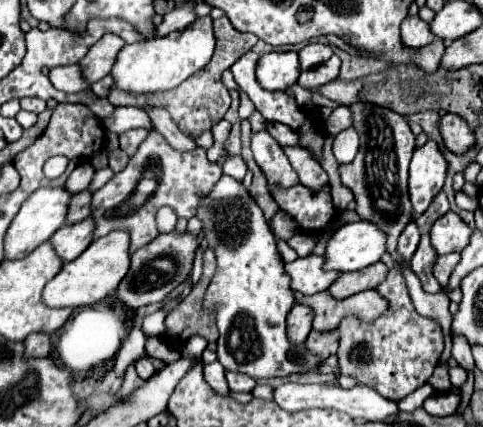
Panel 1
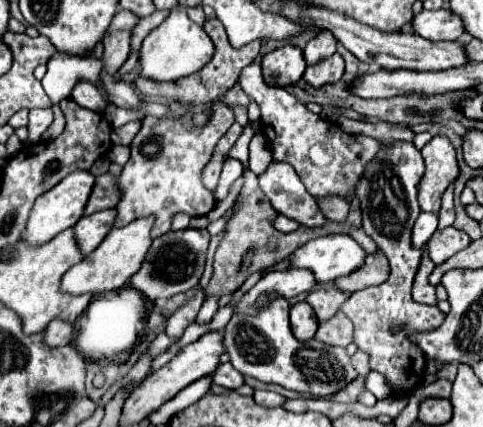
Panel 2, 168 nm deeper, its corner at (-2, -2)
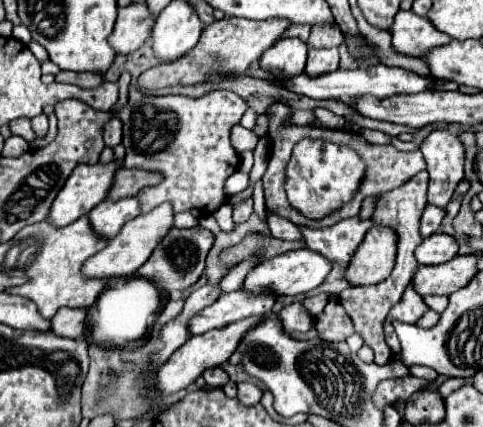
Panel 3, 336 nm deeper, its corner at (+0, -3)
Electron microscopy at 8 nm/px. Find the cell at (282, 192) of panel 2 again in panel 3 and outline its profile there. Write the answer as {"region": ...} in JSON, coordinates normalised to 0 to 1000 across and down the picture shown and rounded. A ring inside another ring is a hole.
{"region":[[[737,504],[725,513],[708,513],[675,536],[625,532],[625,550],[638,583],[671,597],[675,607],[716,630],[766,532],[770,532],[770,513],[745,513]]]}

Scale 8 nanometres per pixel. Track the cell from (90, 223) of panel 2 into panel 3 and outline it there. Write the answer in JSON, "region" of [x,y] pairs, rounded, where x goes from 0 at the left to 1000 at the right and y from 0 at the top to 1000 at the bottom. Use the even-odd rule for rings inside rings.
{"region":[[[265,461],[265,466],[244,466],[244,471],[219,466],[215,475],[199,480],[182,508],[186,508],[195,541],[207,555],[232,560],[248,546],[248,536],[257,532],[261,518],[269,518],[286,504],[290,504],[286,461]]]}

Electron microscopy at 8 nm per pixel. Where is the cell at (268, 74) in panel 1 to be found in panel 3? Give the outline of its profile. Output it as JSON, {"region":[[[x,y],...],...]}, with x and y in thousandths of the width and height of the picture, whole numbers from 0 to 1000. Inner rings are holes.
{"region":[[[580,91],[538,133],[538,157],[555,162],[559,171],[629,171],[638,110],[621,91]]]}

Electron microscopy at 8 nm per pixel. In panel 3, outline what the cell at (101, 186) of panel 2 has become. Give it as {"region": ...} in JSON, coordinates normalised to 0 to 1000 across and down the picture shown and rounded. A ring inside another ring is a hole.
{"region":[[[253,391],[248,405],[240,405],[240,438],[232,438],[232,452],[224,466],[257,466],[286,457],[302,438],[319,438],[335,424],[331,405],[302,400],[302,396],[261,396]]]}

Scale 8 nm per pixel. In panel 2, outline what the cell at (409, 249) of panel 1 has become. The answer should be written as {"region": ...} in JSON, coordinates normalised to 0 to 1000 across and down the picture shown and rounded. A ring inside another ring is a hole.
{"region":[[[874,496],[853,534],[853,576],[874,581],[899,548],[903,529],[907,529],[907,506],[890,501],[890,496]]]}

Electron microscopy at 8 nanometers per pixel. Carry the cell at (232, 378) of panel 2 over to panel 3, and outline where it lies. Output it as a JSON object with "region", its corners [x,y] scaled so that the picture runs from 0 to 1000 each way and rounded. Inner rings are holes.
{"region":[[[455,859],[427,864],[418,883],[427,888],[427,897],[431,897],[435,906],[464,906],[464,902],[472,897],[472,878],[468,878],[468,869],[460,869]]]}

